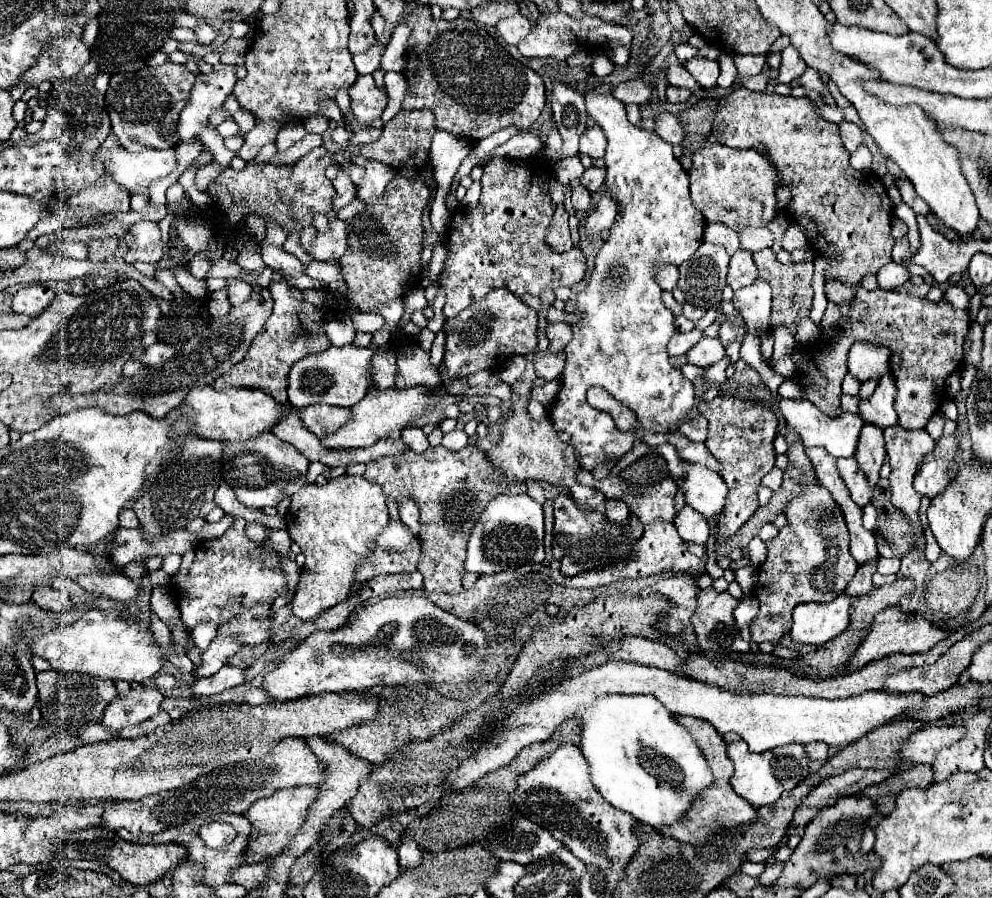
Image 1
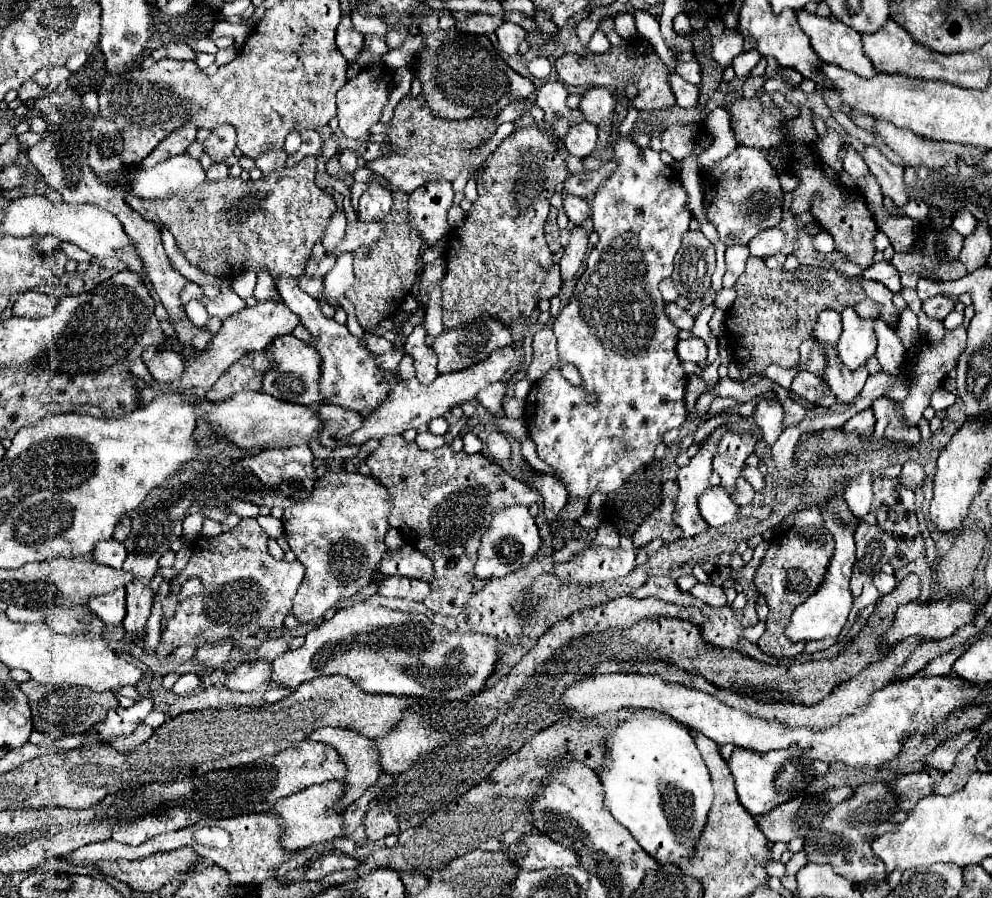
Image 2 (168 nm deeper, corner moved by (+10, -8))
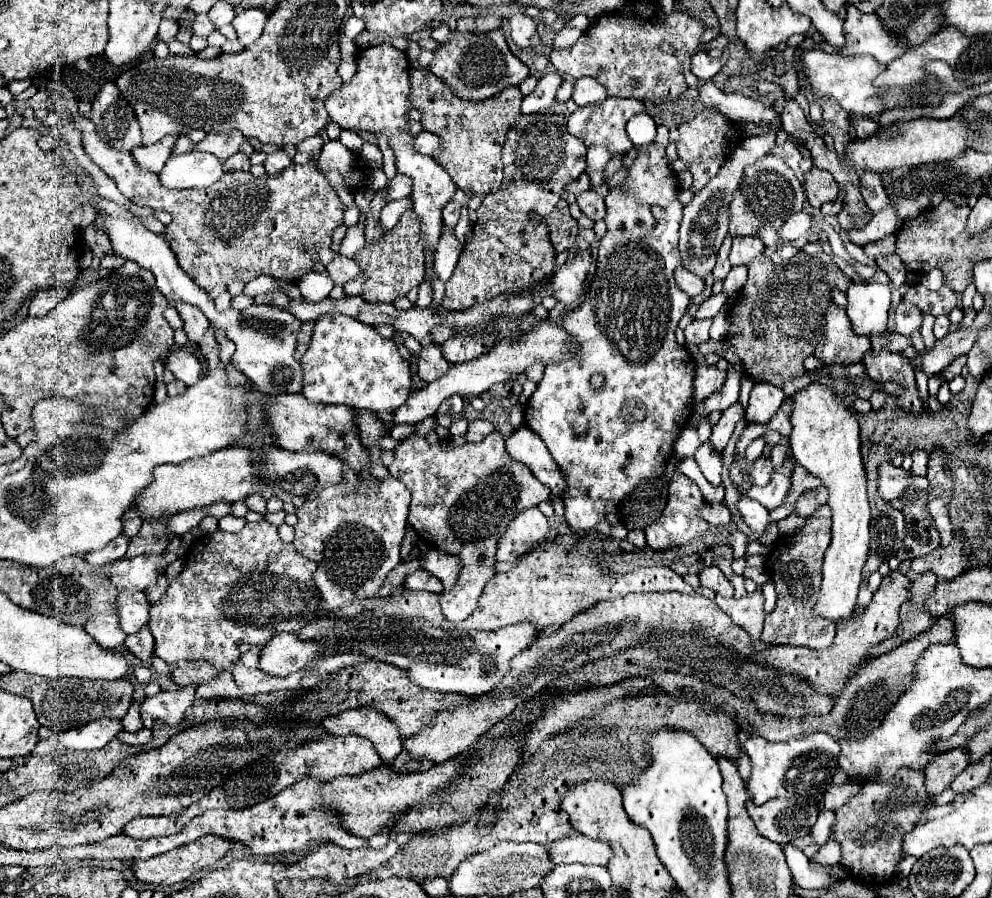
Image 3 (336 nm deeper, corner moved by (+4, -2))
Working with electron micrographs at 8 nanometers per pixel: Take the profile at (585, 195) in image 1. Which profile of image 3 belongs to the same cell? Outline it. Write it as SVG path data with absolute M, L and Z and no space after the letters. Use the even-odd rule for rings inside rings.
M583 191L577 195L577 205L583 211L583 215L587 215L593 221L599 221L605 217L605 203L603 197L597 191Z

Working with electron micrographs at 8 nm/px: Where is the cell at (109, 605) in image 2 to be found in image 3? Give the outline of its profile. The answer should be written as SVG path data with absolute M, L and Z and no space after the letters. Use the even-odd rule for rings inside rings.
M145 593L119 595L117 605L119 605L121 629L125 633L129 633L129 635L137 633L143 625L149 623L149 607L151 607L151 603L147 601Z

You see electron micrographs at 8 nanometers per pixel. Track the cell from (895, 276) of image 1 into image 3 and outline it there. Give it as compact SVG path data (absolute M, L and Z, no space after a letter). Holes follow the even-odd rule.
M887 255L887 257L877 257L877 265L881 271L887 273L887 277L891 279L891 283L895 287L903 285L905 283L905 275L907 275L907 269L905 265L901 263L899 255Z

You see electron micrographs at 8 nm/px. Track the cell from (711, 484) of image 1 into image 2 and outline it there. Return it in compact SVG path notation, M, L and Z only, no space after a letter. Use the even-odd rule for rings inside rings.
M709 487L699 495L699 513L709 527L721 527L737 517L739 507L721 487Z

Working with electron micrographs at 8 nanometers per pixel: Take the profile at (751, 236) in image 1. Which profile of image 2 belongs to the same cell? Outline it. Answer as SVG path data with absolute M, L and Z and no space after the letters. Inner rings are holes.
M773 227L773 229L765 229L757 237L753 237L747 247L749 247L751 255L765 259L765 257L779 253L783 245L785 245L785 233L777 227Z

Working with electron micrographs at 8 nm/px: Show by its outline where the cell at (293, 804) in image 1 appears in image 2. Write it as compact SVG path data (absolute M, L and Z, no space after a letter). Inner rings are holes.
M327 781L321 785L311 785L311 787L295 793L293 797L279 799L269 811L273 815L279 815L281 823L283 823L283 835L281 835L283 849L287 853L293 853L293 851L305 849L313 843L323 843L323 841L341 837L341 833L343 833L341 813L331 813L331 805L335 805L335 801L339 801L341 795L343 795L343 783Z

